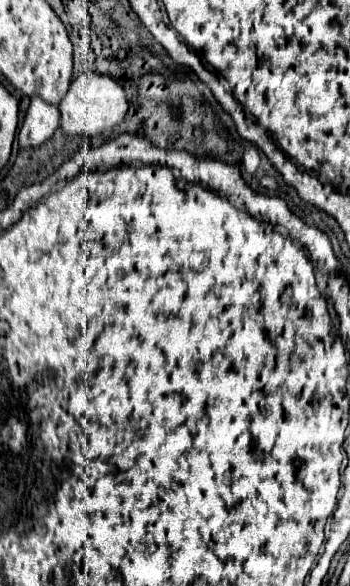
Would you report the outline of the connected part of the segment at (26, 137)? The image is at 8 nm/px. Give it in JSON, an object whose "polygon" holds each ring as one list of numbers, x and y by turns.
{"polygon":[[32,98,32,104,26,112,24,124,18,134,20,148,32,150,32,148,44,146,46,142,50,142,50,138,54,136,54,132,58,128,60,128,58,106,52,106,52,104,44,102,42,98]]}

